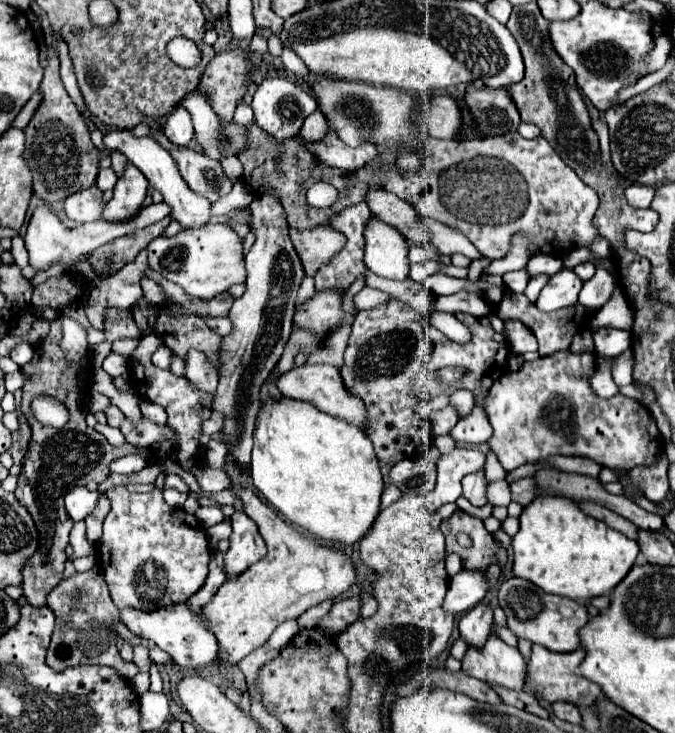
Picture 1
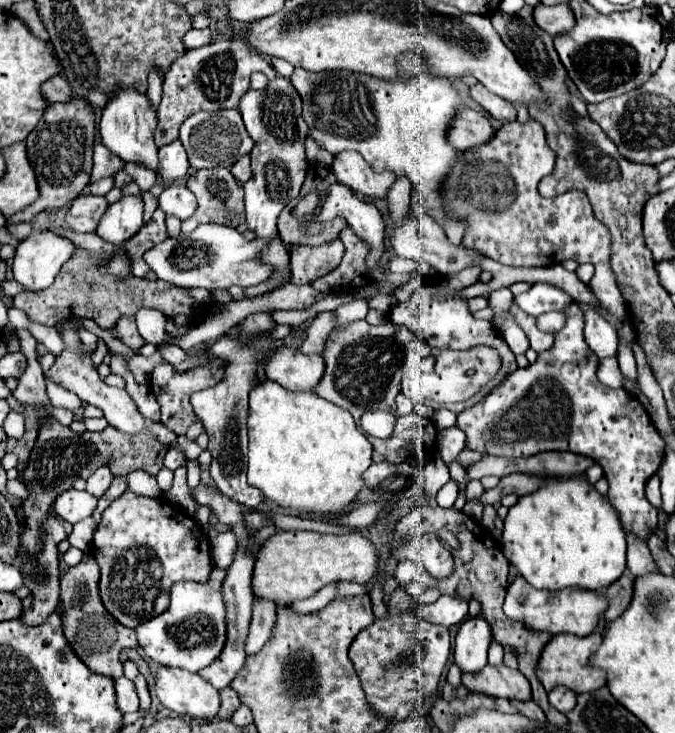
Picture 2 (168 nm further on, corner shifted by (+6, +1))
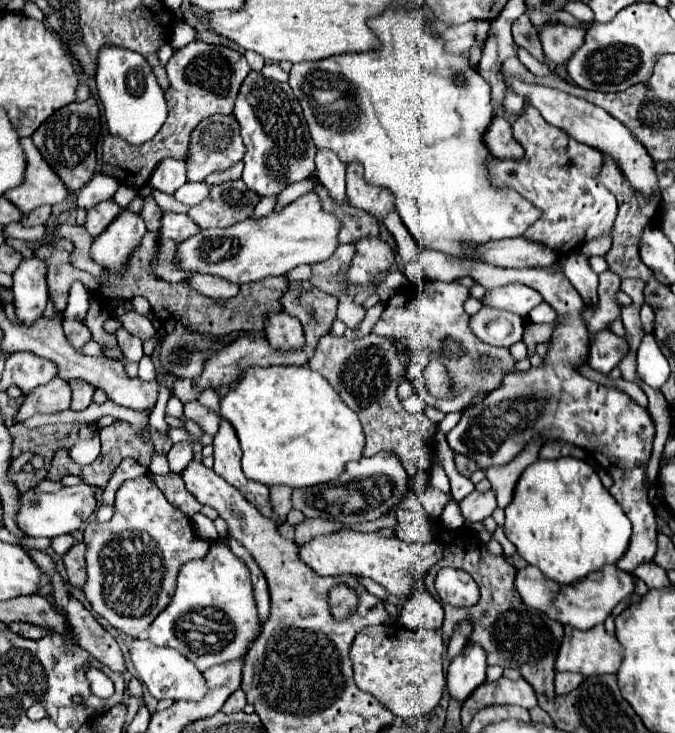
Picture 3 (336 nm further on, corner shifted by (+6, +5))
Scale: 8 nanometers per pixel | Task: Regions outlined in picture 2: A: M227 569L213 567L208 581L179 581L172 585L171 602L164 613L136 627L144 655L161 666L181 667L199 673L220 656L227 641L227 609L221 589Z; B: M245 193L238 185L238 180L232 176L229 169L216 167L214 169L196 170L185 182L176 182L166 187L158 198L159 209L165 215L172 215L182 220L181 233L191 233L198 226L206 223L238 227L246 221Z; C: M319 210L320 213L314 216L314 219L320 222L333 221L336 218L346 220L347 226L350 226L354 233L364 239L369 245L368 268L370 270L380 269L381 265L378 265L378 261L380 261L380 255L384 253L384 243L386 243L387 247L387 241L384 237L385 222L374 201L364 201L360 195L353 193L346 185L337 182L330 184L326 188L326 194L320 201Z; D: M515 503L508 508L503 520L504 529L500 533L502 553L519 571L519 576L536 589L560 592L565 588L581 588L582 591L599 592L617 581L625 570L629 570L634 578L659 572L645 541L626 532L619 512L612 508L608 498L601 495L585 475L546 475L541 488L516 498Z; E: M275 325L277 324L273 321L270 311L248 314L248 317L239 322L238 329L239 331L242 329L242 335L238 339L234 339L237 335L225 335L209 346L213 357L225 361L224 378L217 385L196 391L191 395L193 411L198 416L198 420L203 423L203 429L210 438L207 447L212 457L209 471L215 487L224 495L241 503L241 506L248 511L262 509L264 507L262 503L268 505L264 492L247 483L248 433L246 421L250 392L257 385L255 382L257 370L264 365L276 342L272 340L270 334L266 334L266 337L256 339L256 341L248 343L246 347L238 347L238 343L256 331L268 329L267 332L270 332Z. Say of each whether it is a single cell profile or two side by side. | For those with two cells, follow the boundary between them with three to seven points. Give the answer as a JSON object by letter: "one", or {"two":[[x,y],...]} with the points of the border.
{"A":"one","B":{"two":[[184,183],[194,195],[196,208],[189,217],[182,220]]},"C":"one","D":{"two":[[628,533],[626,535],[627,569]]},"E":"one"}

